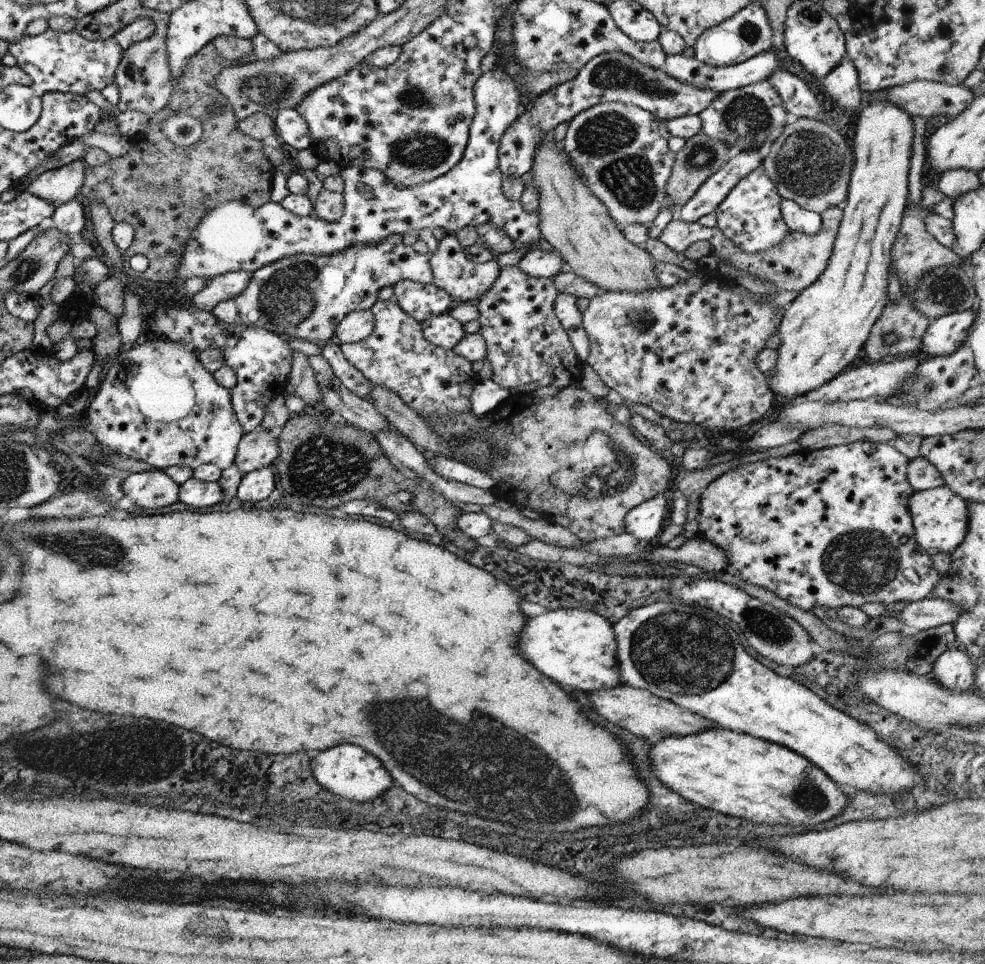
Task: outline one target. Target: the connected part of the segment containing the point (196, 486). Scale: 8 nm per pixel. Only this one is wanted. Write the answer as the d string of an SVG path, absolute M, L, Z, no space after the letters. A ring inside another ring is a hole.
M196 478L186 480L180 485L179 502L190 506L193 510L208 508L220 503L224 498L224 490L220 482L201 482Z

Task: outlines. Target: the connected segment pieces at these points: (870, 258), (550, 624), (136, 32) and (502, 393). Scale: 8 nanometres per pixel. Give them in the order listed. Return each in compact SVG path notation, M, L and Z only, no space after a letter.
M874 100L870 102L868 106L863 106L858 114L858 120L856 120L856 126L853 130L854 140L852 140L852 146L855 166L851 173L850 182L848 185L847 198L842 206L843 218L839 225L838 235L832 248L832 256L828 260L828 265L820 277L814 284L810 284L803 292L800 292L797 298L789 305L782 318L782 324L780 324L780 330L778 330L780 338L780 348L777 348L776 354L778 354L778 364L776 364L776 372L774 376L769 378L770 390L774 392L775 407L780 407L786 402L792 403L798 396L803 396L806 392L811 392L820 388L822 384L826 384L843 372L847 366L852 365L860 354L860 350L864 348L866 342L868 342L868 336L872 332L872 326L878 322L880 316L882 316L886 304L888 304L888 287L889 287L889 270L890 264L892 264L892 246L896 242L896 236L900 232L902 218L904 218L904 212L909 202L909 171L910 171L910 158L912 155L912 142L914 137L914 124L912 124L912 117L908 115L908 112L904 112L902 108L898 108L896 104L888 102L888 100Z
M564 609L548 610L528 620L520 634L520 654L530 660L540 672L558 682L582 692L621 686L616 664L616 640L613 622L596 612Z
M148 18L134 20L116 36L108 40L87 40L78 32L57 32L44 30L37 36L24 34L18 42L8 42L8 53L17 61L17 66L30 76L33 85L30 86L37 96L42 97L46 92L57 91L87 96L90 91L102 91L114 83L116 68L122 60L126 48L140 40L146 40L154 34L154 22Z
M479 380L470 397L471 411L476 417L482 418L500 408L509 395L510 392L498 386L494 380Z

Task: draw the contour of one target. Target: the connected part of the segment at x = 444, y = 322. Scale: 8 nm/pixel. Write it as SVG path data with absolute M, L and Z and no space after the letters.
M448 313L432 316L429 320L420 323L420 326L422 326L424 338L442 349L454 348L467 334L464 326Z

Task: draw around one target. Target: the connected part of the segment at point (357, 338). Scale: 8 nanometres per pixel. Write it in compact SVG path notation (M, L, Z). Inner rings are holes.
M370 309L350 312L338 324L335 341L339 344L361 342L372 334L374 326L374 314Z

